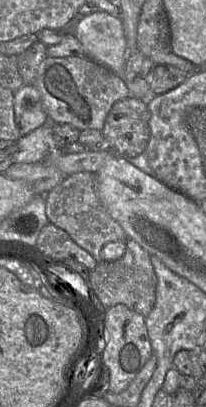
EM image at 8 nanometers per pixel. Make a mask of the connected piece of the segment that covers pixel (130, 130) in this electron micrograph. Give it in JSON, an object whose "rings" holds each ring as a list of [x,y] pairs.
{"rings":[[[128,96],[111,107],[102,129],[113,153],[135,157],[147,147],[150,137],[147,99]]]}

